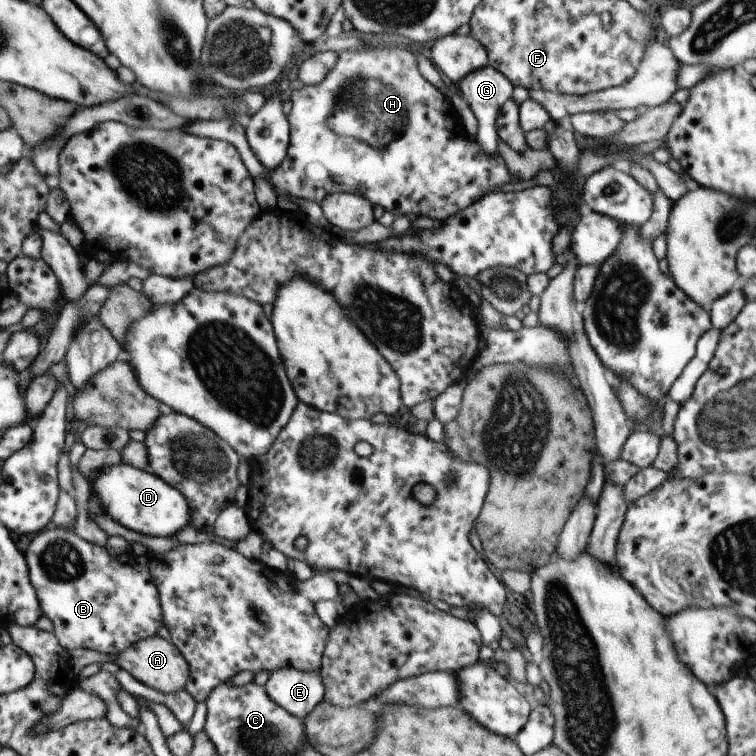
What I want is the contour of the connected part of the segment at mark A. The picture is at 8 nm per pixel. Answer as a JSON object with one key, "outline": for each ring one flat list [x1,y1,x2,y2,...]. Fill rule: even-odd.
{"outline":[[158,635,139,640,136,644,124,650,122,654,118,654,118,656,104,653,100,654,100,652,89,650,88,648,76,648,70,651,70,660,72,660,72,666,76,668,76,676,89,664,113,662,117,664,119,668,132,674,138,682,142,682,142,684,147,684,150,688,154,688,157,695,160,696,163,693,176,692,184,689,189,674,189,664,180,653,180,650,178,650,172,642]]}

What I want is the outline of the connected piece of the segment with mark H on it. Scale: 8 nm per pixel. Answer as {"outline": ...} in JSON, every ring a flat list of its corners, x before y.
{"outline":[[368,47,362,50,344,50,338,53,338,62,334,68,326,73,324,80,318,84,306,85,300,89,294,89,290,100,292,112,287,119,290,124,290,144,287,148,286,158,280,162,278,168,270,171,270,182,278,197,292,196,320,204,326,196,334,193,356,193,369,200,374,207,382,206,385,211,391,212,396,218,399,216,426,217,443,223,450,216,454,216,460,210,466,210,474,202,482,200,490,192,500,191,502,185,519,180,517,174,511,173,500,154,488,156,482,152,476,144,476,140,468,140,468,134,460,122,449,94,443,89,432,86,417,67,416,54,402,48]]}

